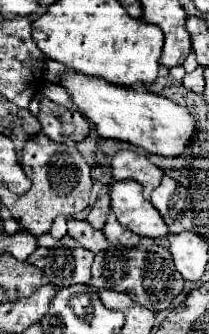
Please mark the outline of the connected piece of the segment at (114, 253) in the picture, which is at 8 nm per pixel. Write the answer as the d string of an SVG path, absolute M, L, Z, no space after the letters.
M143 238L143 242L135 248L109 248L99 254L95 254L93 266L91 266L91 286L93 288L111 288L117 292L129 292L135 296L135 300L153 310L161 312L167 310L173 298L183 290L185 280L175 272L171 254L167 248L157 246L151 238Z

